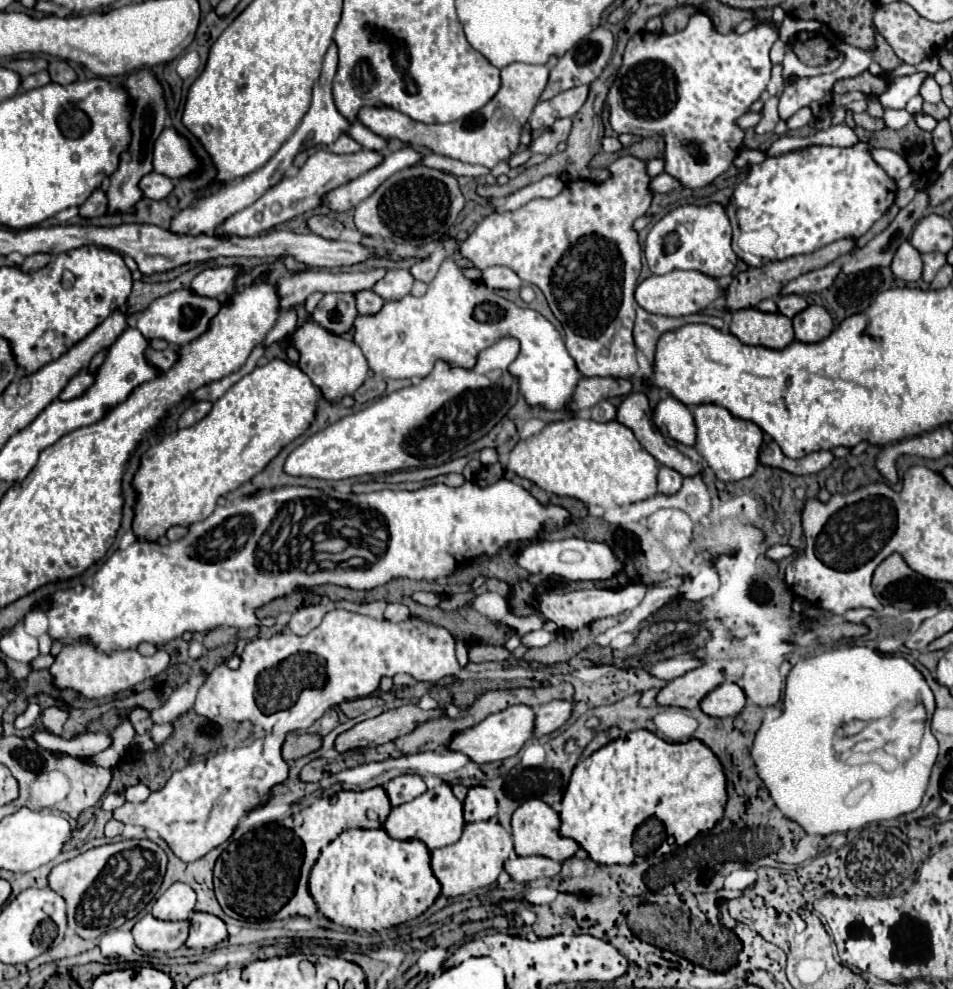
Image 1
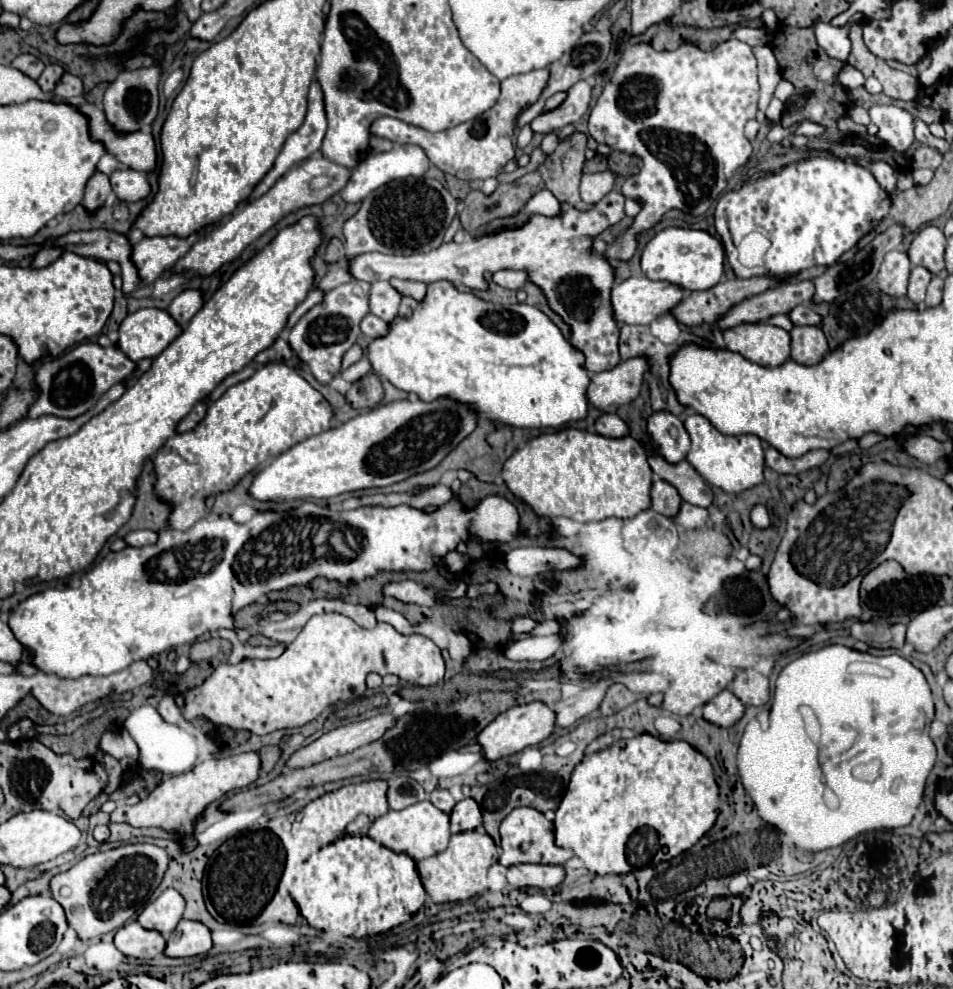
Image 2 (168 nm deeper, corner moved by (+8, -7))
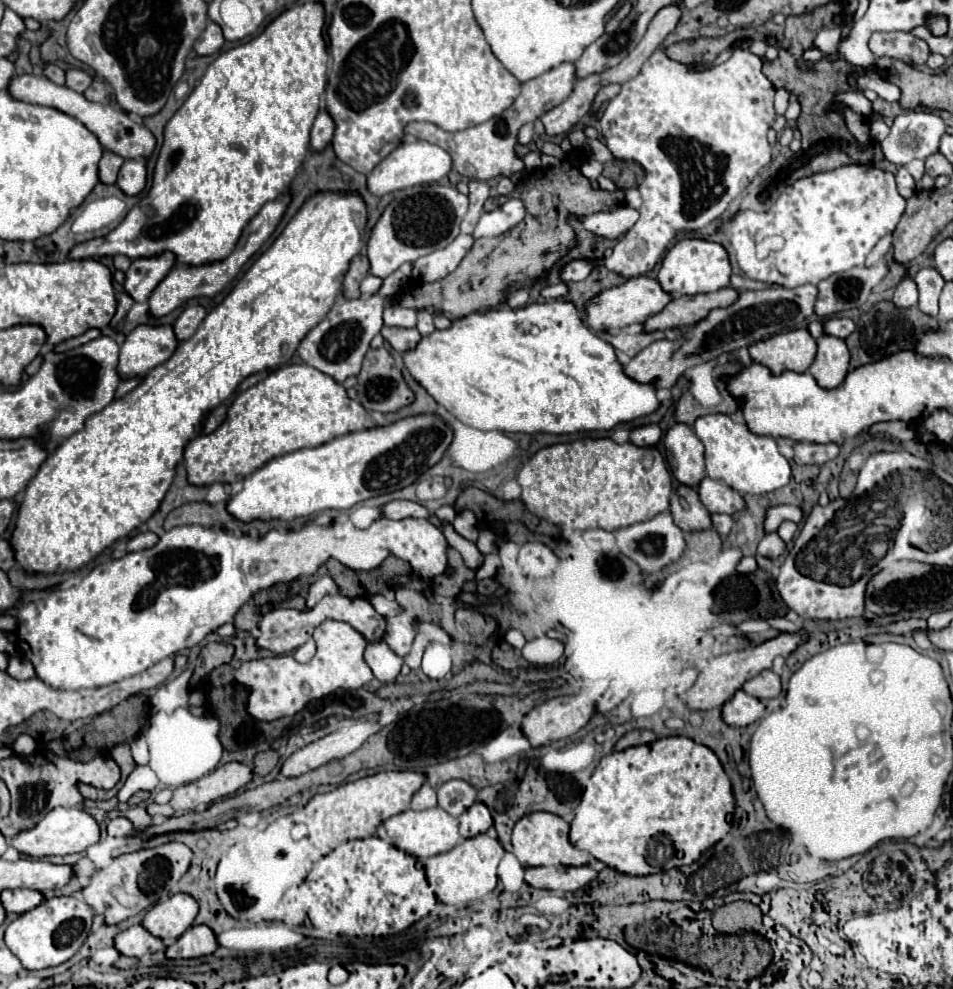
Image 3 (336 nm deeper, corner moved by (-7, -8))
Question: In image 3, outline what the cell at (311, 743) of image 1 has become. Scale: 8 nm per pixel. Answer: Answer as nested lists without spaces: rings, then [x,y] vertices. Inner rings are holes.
[[[269,749],[269,751],[257,753],[257,757],[253,761],[253,769],[259,775],[267,775],[267,773],[271,773],[277,767],[277,763],[279,763],[279,753],[273,751],[273,749]]]

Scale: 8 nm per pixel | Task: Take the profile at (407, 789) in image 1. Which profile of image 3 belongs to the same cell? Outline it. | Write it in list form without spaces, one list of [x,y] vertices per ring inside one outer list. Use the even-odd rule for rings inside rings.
[[[423,783],[411,799],[411,809],[421,811],[421,809],[429,809],[429,807],[437,807],[437,793],[429,783]]]

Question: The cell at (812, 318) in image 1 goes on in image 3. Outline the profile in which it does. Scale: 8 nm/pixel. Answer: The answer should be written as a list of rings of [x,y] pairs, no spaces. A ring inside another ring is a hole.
[[[823,333],[817,339],[817,355],[809,371],[821,387],[839,387],[849,371],[849,351],[845,341]]]

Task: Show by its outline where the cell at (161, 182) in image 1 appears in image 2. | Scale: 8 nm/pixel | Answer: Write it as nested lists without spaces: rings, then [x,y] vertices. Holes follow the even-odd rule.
[[[132,168],[114,170],[110,174],[110,184],[112,184],[112,192],[124,202],[142,200],[150,192],[150,184],[146,180],[146,174],[132,170]]]

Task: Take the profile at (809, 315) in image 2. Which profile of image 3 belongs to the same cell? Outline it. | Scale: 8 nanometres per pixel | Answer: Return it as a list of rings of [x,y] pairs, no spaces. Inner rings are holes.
[[[831,317],[831,319],[823,321],[823,329],[827,335],[845,339],[849,333],[855,331],[855,323],[851,319],[845,319],[845,317]]]

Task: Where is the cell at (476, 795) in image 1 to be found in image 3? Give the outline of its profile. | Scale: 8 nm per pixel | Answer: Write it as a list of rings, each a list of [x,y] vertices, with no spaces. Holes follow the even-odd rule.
[[[473,803],[461,817],[459,817],[459,831],[463,837],[475,837],[485,833],[493,825],[493,817],[483,803]]]

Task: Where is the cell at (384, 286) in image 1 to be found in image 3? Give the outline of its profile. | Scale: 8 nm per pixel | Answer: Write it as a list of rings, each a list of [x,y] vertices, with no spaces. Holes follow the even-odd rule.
[[[391,303],[391,307],[385,307],[383,313],[385,325],[391,327],[415,327],[415,311],[409,307],[399,307],[399,303]]]

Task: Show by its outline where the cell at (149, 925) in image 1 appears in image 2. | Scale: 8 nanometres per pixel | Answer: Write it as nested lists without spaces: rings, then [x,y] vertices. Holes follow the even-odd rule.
[[[130,922],[118,928],[114,946],[126,956],[154,958],[164,952],[166,940],[162,934],[156,934],[156,930],[144,930],[138,922]]]

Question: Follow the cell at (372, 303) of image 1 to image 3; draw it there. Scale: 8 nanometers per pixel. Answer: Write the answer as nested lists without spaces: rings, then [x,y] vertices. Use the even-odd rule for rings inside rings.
[[[383,327],[381,329],[381,335],[383,335],[383,339],[395,349],[395,351],[407,351],[407,349],[413,349],[417,343],[419,343],[419,339],[421,339],[421,335],[419,335],[419,331],[415,329],[415,327],[411,327],[411,329],[405,329],[405,327]]]

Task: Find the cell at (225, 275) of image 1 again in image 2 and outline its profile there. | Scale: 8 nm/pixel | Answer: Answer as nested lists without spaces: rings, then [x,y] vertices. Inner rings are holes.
[[[184,290],[172,300],[172,304],[168,306],[168,314],[176,320],[178,326],[184,328],[190,322],[190,318],[200,310],[202,304],[204,304],[202,294],[198,290]]]

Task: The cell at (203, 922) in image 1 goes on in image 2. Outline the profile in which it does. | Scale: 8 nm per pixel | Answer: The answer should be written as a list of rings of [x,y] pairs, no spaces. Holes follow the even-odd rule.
[[[180,920],[166,942],[164,954],[171,958],[189,958],[207,955],[212,948],[210,930],[202,922]]]

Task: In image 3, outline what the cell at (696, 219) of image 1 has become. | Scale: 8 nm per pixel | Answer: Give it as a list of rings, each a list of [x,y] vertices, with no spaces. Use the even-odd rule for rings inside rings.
[[[681,239],[665,255],[659,269],[659,283],[671,295],[713,293],[729,285],[731,263],[723,245],[705,239]]]

